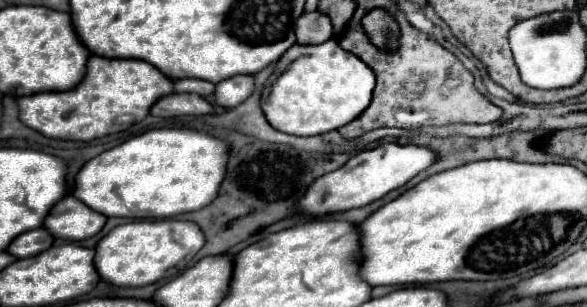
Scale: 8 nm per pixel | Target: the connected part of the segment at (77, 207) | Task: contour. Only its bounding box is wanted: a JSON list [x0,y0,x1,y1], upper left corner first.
[43,195,105,241]

